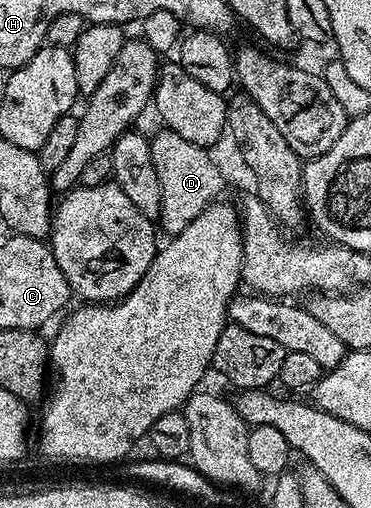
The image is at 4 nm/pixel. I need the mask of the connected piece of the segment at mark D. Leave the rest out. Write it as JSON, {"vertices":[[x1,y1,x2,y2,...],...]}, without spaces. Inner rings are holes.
{"vertices":[[160,128,155,135,150,135,149,141,153,168,157,168,157,180,161,180,161,212,157,222,168,230,168,235,174,236,197,220,197,216,201,216,201,212,205,212,222,195,219,193,225,190,225,183,210,160,208,151,185,140,185,136]]}

